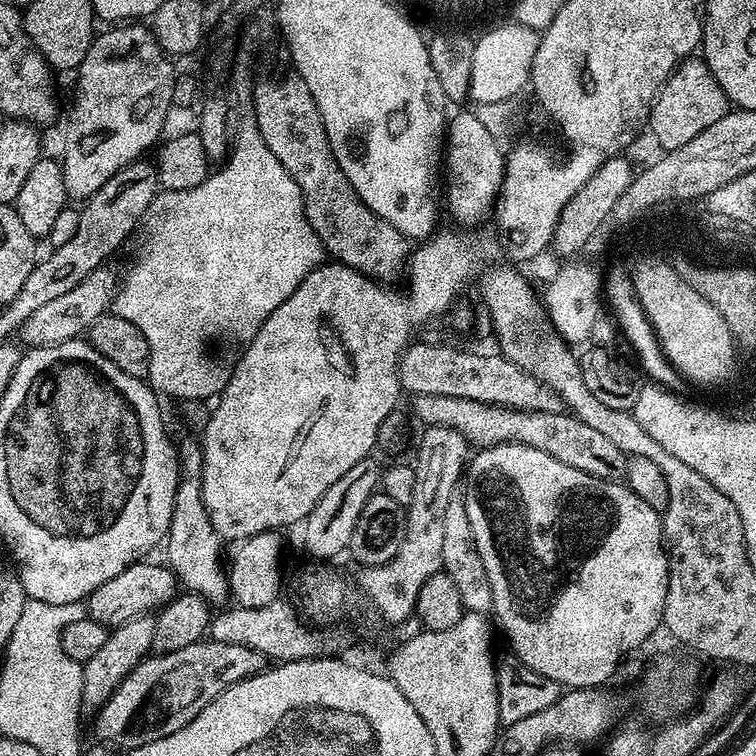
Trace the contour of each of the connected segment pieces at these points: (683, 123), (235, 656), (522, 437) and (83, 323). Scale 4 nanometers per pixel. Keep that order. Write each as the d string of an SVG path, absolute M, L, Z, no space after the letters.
M689 58L682 61L681 64L677 64L671 78L661 86L660 92L652 102L646 128L647 131L652 131L652 136L661 144L661 149L677 148L686 146L686 142L690 142L690 138L702 134L702 130L708 129L713 122L718 122L718 118L722 118L729 110L728 95L724 93L722 86L718 86L718 78L714 78L714 74L703 59Z
M205 638L194 642L194 646L186 646L183 650L161 652L145 658L110 694L110 698L100 708L95 709L96 736L101 745L113 749L127 750L143 744L154 742L158 738L166 738L166 734L174 734L174 730L182 730L196 717L214 698L218 698L230 686L242 682L251 676L257 676L266 667L266 657L258 654L258 650L250 650L250 646L234 646L234 642L218 642Z
M440 394L417 396L414 403L421 425L429 428L446 426L458 430L458 434L466 437L473 449L479 450L499 444L534 446L534 450L542 450L550 454L550 458L558 458L558 462L566 462L566 466L582 470L582 474L590 474L599 480L624 480L624 471L628 465L626 453L618 450L618 446L614 446L614 442L609 442L598 430L586 426L586 422L567 411L523 412L464 398L446 398Z
M108 266L95 268L81 284L74 286L74 290L61 294L59 298L53 298L47 306L34 310L34 314L30 314L30 318L26 318L26 322L20 327L19 343L28 348L45 348L83 337L93 322L111 309L116 298L118 276L110 269Z

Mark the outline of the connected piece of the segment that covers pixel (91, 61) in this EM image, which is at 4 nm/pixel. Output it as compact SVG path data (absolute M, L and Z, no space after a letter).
M124 22L109 28L112 28L109 32L104 32L101 36L99 33L93 39L90 50L86 50L86 58L82 58L80 67L74 72L76 101L72 104L68 129L64 132L62 167L69 197L77 202L87 200L109 178L118 174L118 170L141 159L147 148L155 149L158 141L165 135L164 123L168 120L168 111L173 111L174 108L172 95L178 69L172 65L175 63L168 55L156 45L151 27L144 25L143 28L140 22Z

